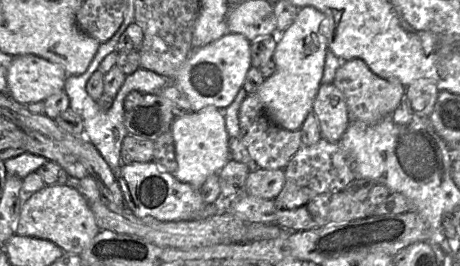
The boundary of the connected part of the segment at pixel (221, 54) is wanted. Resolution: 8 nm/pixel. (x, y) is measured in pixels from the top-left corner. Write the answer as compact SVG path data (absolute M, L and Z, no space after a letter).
M228 31L219 39L193 50L170 83L185 94L192 112L198 112L207 106L225 109L243 86L250 67L250 41L242 34Z

